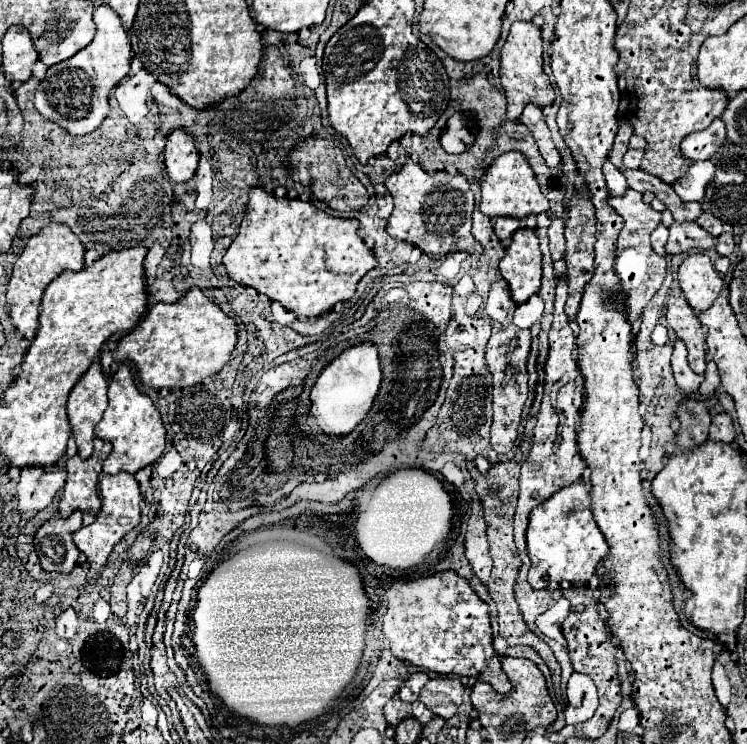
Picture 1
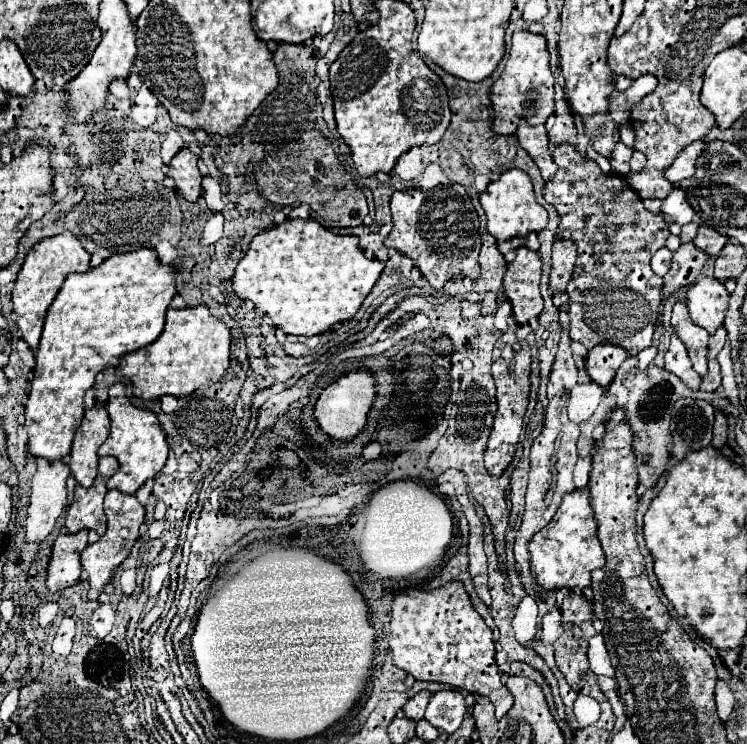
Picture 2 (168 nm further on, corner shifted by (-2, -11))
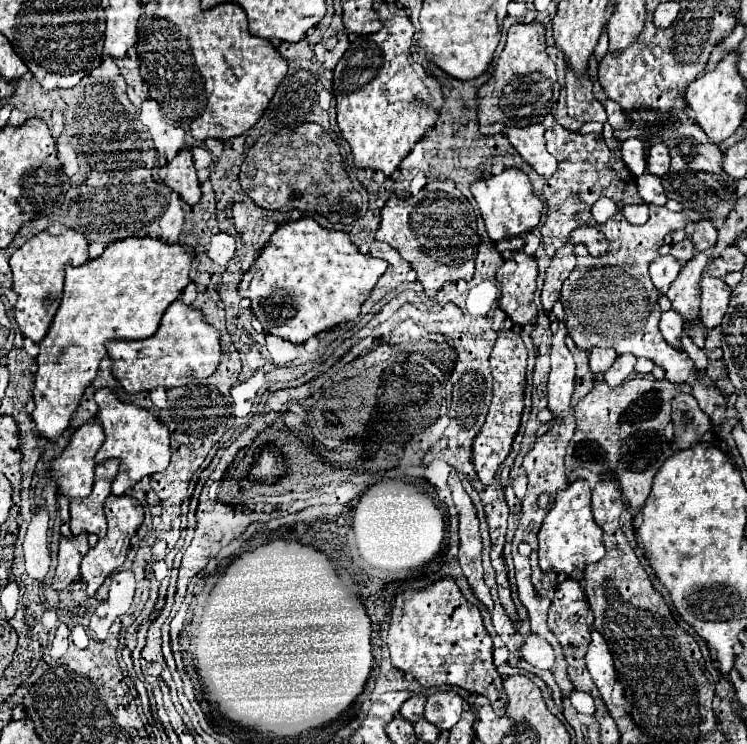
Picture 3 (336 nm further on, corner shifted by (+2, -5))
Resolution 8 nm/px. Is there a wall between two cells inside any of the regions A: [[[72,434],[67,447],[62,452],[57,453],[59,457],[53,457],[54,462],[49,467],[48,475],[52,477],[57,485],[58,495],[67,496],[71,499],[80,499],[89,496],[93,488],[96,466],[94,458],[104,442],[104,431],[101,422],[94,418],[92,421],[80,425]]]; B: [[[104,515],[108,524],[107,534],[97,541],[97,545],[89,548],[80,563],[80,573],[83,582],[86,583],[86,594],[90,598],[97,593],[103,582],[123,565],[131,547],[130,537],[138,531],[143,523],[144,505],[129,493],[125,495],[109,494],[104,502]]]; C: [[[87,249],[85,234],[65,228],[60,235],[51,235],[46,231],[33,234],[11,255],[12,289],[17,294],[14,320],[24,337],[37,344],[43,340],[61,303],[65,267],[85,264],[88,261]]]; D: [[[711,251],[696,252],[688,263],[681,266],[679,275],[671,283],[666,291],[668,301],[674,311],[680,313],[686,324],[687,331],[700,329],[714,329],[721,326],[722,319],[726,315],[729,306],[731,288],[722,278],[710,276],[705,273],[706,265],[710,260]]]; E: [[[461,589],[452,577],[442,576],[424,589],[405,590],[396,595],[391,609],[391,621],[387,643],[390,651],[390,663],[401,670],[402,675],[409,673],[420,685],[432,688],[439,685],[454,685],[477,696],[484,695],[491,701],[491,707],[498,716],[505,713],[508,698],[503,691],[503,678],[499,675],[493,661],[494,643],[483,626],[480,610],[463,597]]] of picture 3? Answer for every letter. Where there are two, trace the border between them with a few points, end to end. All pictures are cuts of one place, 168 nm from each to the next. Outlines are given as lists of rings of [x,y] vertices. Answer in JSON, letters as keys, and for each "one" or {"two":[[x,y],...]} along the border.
{"A":"one","B":"one","C":"one","D":{"two":[[704,272],[699,279],[698,304],[698,319],[703,328]]},"E":"one"}

